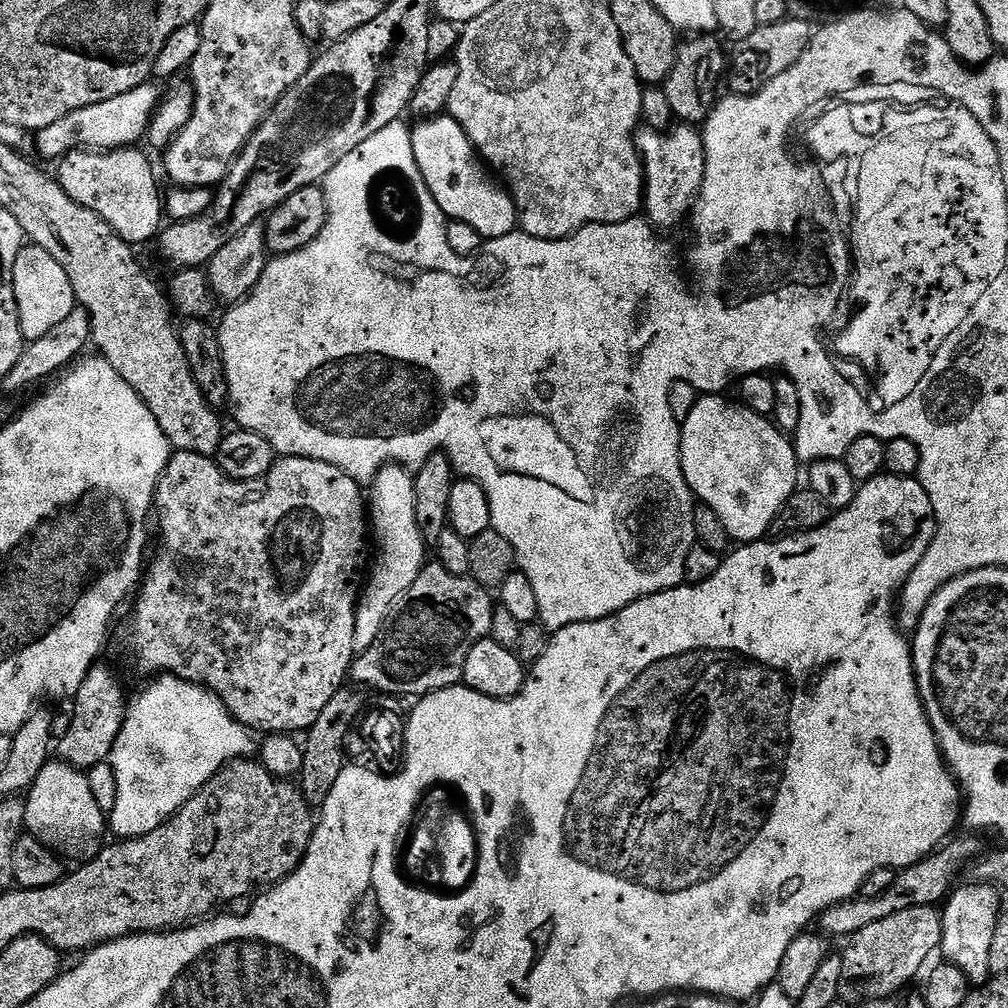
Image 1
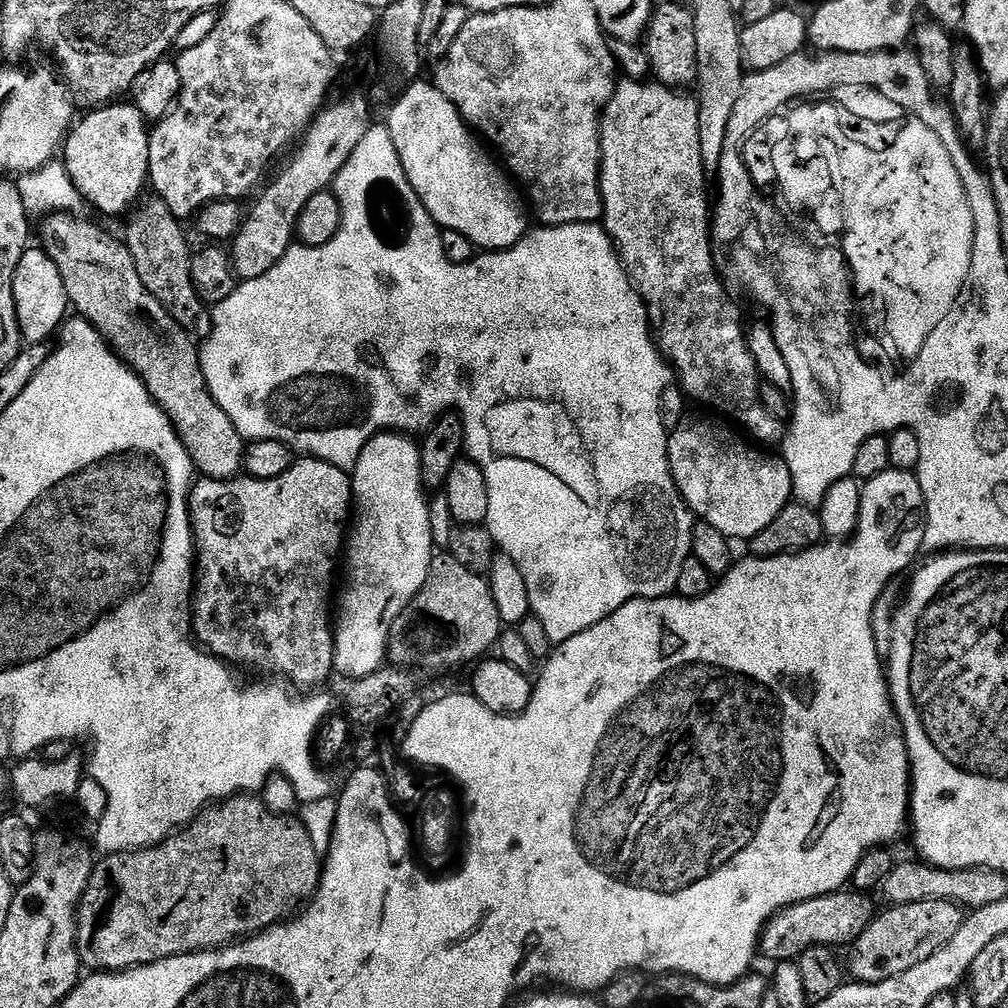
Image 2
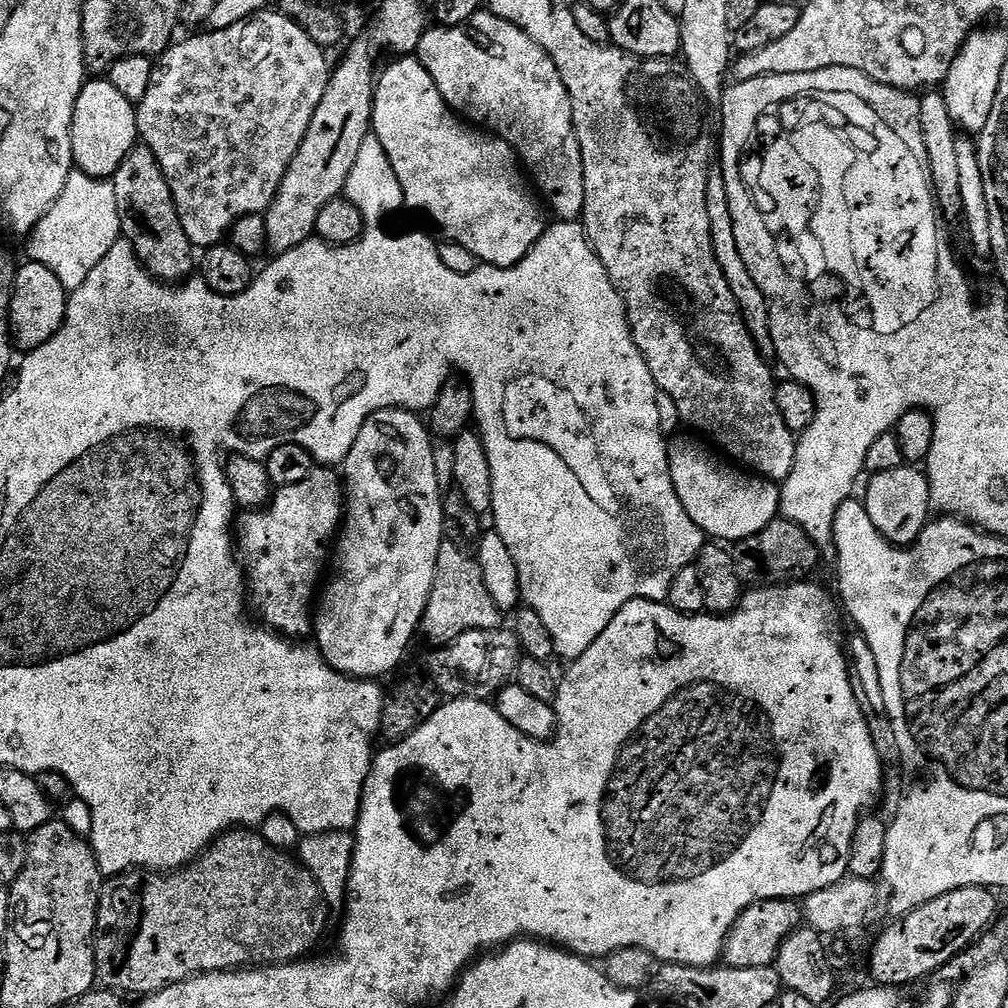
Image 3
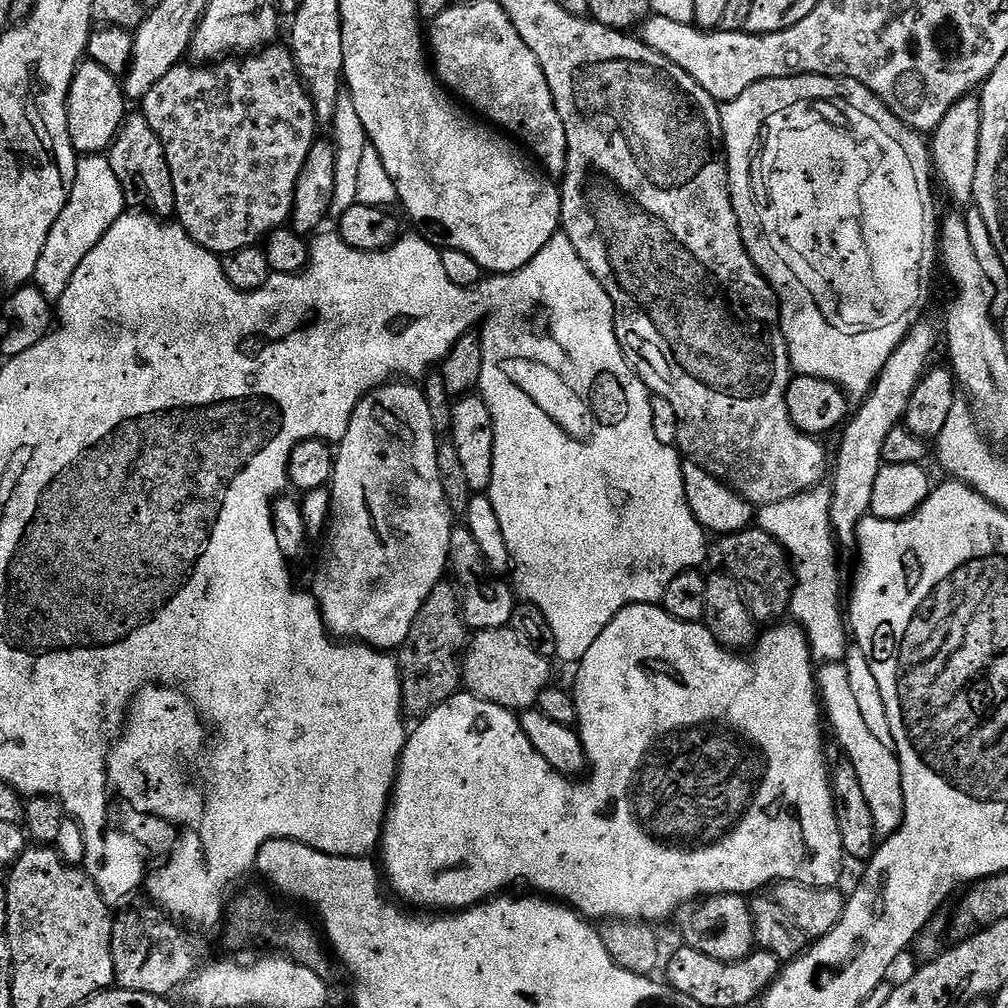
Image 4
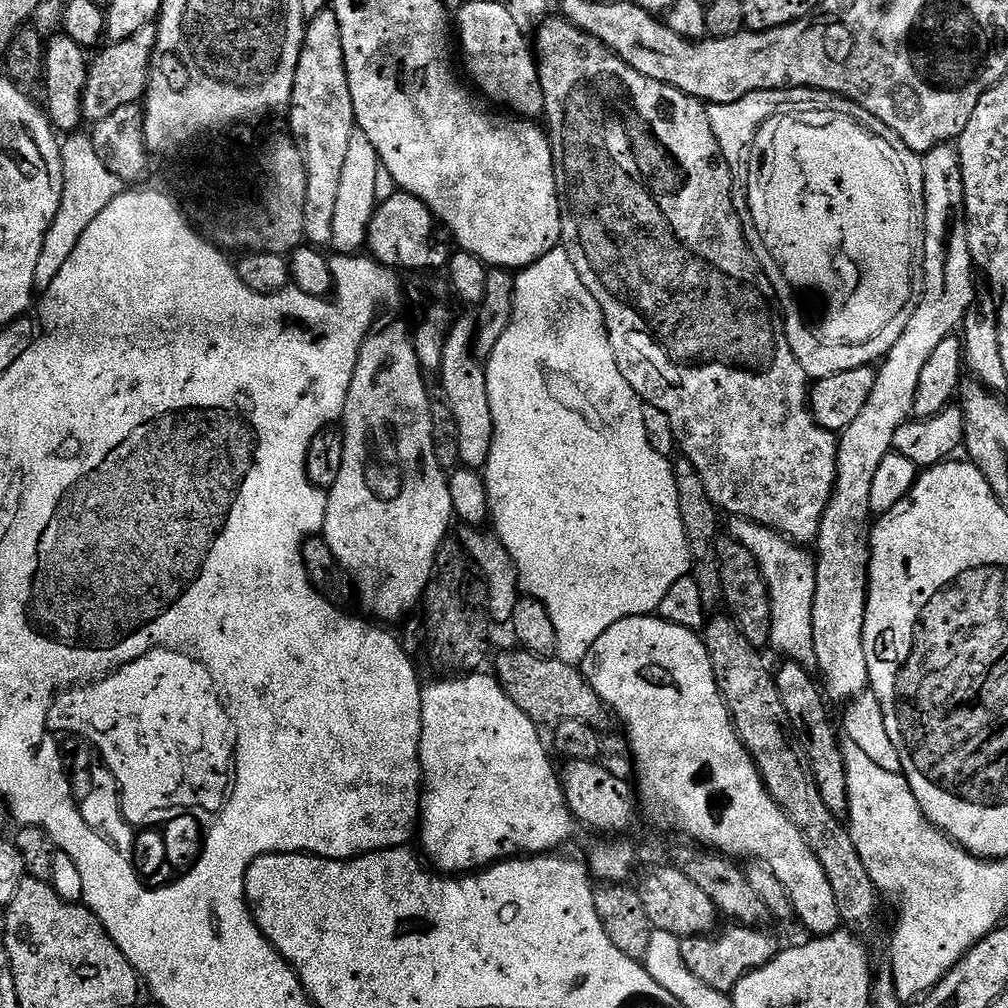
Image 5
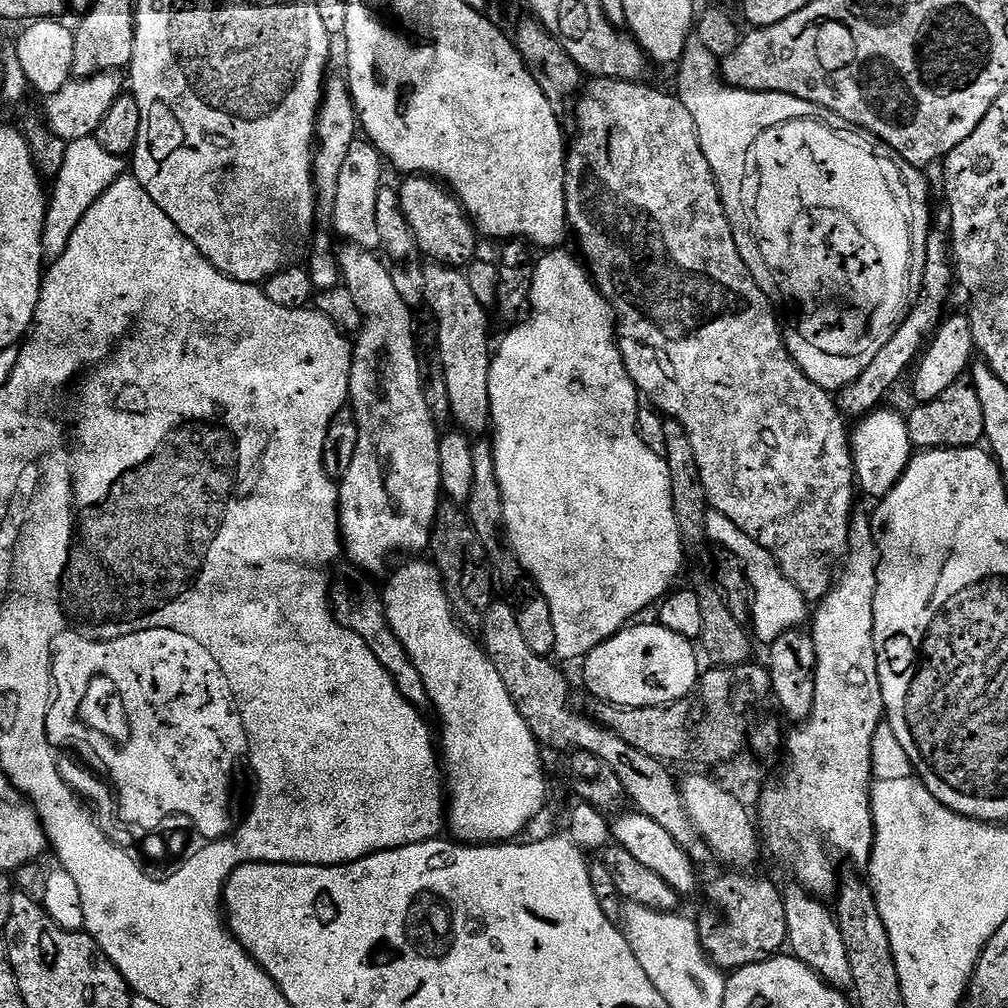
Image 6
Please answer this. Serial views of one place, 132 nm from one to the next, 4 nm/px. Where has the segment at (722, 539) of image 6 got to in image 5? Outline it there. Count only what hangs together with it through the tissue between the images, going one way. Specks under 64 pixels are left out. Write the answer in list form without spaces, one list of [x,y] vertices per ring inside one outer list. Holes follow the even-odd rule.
[[[728,516],[726,532],[731,539],[737,540],[758,562],[764,580],[768,584],[768,593],[772,599],[772,642],[771,647],[781,652],[784,660],[793,660],[809,670],[815,669],[816,654],[814,644],[814,596],[816,590],[816,562],[813,553],[807,547],[801,546],[795,540],[789,540],[773,528],[756,524],[750,518]]]

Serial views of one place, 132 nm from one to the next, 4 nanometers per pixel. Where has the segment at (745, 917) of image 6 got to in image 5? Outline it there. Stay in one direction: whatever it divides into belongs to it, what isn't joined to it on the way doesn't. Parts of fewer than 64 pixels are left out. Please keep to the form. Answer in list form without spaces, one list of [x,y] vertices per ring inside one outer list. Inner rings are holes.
[[[731,926],[721,927],[715,934],[706,936],[685,936],[680,941],[682,946],[682,962],[686,962],[686,970],[698,978],[698,982],[706,982],[710,990],[718,990],[725,994],[731,994],[754,970],[766,966],[782,950],[770,933],[764,932],[760,926]]]

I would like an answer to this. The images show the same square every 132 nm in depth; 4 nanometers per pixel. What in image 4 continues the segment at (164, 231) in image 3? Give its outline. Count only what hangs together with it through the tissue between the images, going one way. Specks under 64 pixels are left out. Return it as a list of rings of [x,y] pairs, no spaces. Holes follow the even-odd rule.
[[[143,114],[125,115],[124,125],[121,126],[112,147],[108,149],[106,157],[121,183],[122,194],[128,206],[145,204],[148,207],[145,209],[157,218],[168,218],[175,213],[174,182],[170,178],[166,150]]]

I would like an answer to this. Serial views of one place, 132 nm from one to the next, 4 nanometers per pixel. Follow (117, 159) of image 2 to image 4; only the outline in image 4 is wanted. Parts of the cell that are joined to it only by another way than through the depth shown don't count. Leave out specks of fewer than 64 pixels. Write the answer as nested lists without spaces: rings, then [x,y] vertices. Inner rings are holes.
[[[91,62],[81,63],[74,74],[74,82],[68,95],[68,129],[70,142],[77,153],[85,157],[107,153],[116,140],[126,115],[126,97],[117,77],[110,75],[102,66]]]

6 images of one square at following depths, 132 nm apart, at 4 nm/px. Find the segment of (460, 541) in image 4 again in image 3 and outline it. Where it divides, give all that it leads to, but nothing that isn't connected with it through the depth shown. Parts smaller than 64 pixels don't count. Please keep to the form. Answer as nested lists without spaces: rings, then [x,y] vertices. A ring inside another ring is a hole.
[[[445,540],[438,550],[434,586],[430,590],[424,617],[420,620],[419,631],[422,636],[424,632],[432,646],[439,646],[449,644],[470,630],[494,630],[501,624],[502,614],[486,590],[486,581],[482,579],[480,563],[476,561],[475,555]]]

